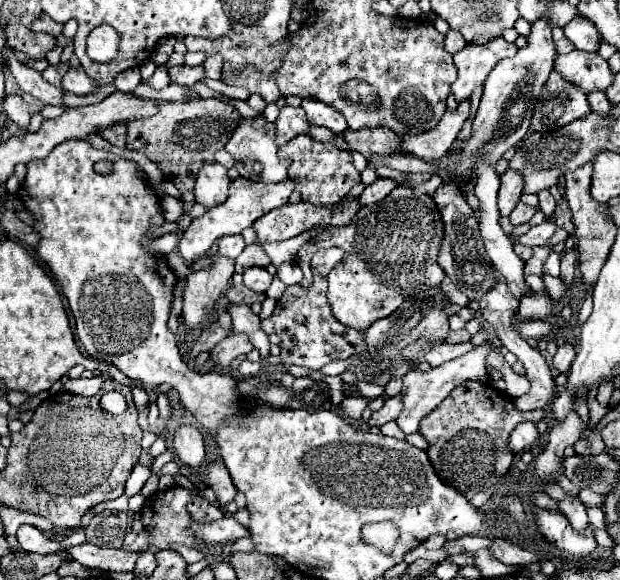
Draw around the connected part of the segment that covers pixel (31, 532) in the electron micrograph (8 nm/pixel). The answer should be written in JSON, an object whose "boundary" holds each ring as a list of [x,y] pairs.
{"boundary":[[[29,524],[19,526],[17,542],[19,542],[19,548],[29,554],[43,554],[45,556],[45,554],[55,554],[61,550],[59,540],[51,540],[41,530],[37,530],[35,526],[29,526]]]}

